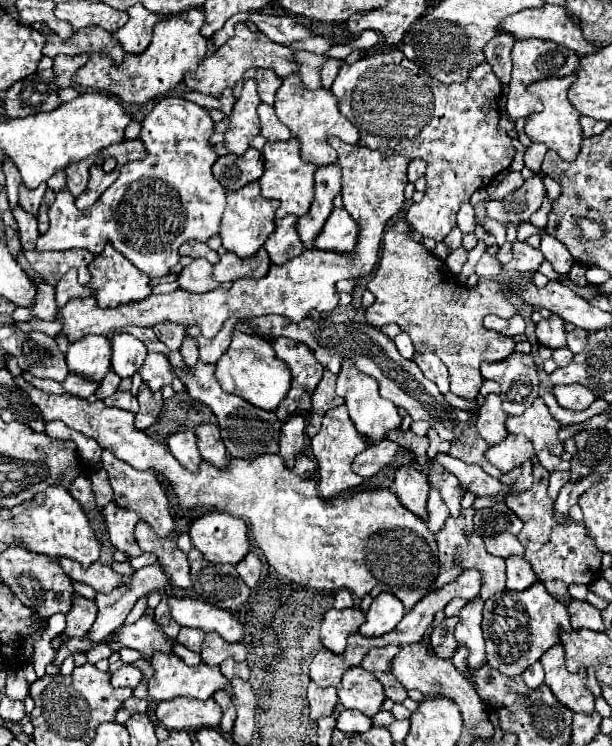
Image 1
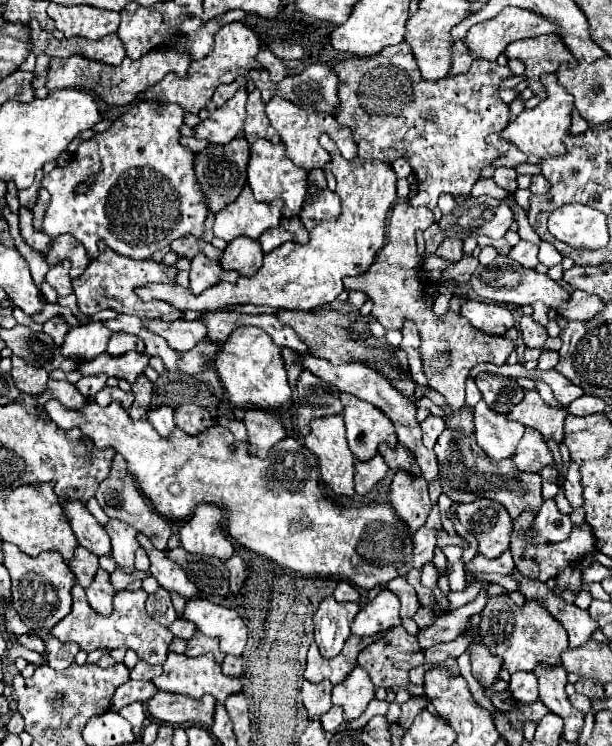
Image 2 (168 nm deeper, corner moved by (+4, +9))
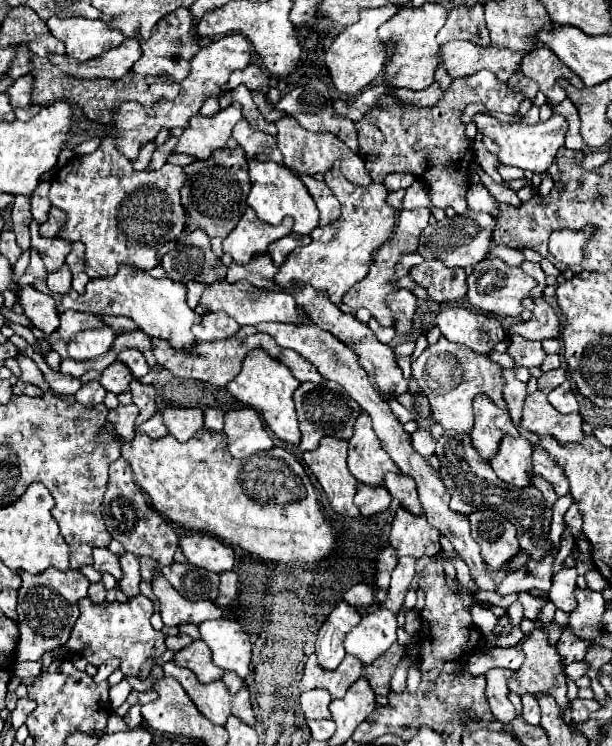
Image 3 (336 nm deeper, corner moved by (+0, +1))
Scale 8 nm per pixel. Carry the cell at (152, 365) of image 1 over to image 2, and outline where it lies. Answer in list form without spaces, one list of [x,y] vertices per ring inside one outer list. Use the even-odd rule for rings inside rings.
[[[103,353],[95,361],[87,361],[79,365],[79,371],[83,375],[107,373],[109,377],[117,377],[117,379],[125,379],[127,383],[135,383],[137,375],[141,375],[147,365],[149,365],[149,357],[145,353],[125,353],[119,357],[111,357]]]

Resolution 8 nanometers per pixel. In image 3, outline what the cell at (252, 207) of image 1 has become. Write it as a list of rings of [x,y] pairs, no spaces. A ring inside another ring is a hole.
[[[249,207],[239,219],[237,227],[223,239],[223,251],[229,253],[237,263],[247,263],[253,255],[267,253],[267,245],[291,233],[291,217],[285,217],[277,227],[261,221]]]

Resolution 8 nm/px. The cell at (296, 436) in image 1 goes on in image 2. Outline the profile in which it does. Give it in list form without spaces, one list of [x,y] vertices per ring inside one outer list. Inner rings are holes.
[[[247,409],[243,423],[247,429],[247,445],[255,455],[267,453],[277,441],[285,437],[285,429],[275,413],[263,409]]]

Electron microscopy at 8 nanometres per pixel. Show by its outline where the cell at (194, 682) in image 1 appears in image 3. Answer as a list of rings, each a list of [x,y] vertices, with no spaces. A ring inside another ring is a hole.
[[[173,661],[165,663],[163,671],[167,677],[173,677],[183,685],[187,695],[197,705],[197,709],[213,723],[225,725],[229,715],[237,715],[247,725],[255,725],[255,715],[251,711],[251,699],[247,687],[231,695],[221,679],[215,679],[211,683],[201,683],[199,679],[195,679],[195,673],[191,669],[177,667]]]

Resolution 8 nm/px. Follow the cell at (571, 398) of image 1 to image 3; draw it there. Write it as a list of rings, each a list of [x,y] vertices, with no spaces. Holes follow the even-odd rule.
[[[565,381],[563,385],[559,385],[557,389],[553,389],[549,395],[549,403],[559,411],[559,413],[573,413],[579,411],[579,403],[573,391],[573,385],[569,381]]]

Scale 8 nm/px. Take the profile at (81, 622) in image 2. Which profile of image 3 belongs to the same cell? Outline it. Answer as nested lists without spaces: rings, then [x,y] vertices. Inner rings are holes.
[[[85,597],[83,601],[79,601],[81,607],[81,615],[71,631],[71,637],[67,639],[67,643],[63,645],[63,651],[71,651],[77,653],[81,657],[85,657],[91,665],[99,667],[103,665],[107,659],[111,657],[119,657],[121,659],[121,671],[129,677],[139,677],[141,667],[151,661],[157,659],[165,653],[165,635],[161,631],[155,631],[149,623],[149,617],[153,615],[153,603],[145,597],[131,597],[127,603],[103,603],[103,605],[95,605],[91,603],[89,597]]]

